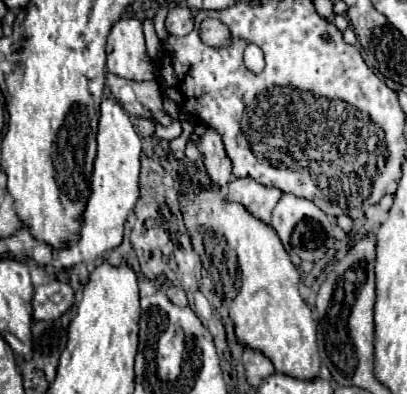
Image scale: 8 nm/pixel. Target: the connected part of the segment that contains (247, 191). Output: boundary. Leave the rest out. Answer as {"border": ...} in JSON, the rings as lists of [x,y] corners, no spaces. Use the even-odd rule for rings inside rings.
{"border":[[[237,178],[237,180],[233,180],[229,184],[229,192],[227,192],[229,202],[243,204],[251,216],[259,218],[265,224],[269,224],[271,212],[273,212],[275,204],[279,202],[281,196],[283,196],[281,190],[261,186],[253,178]]]}

